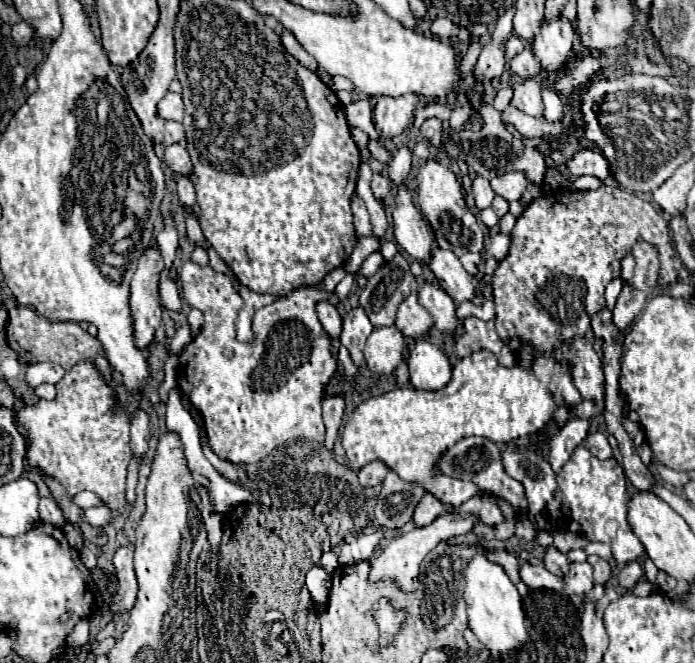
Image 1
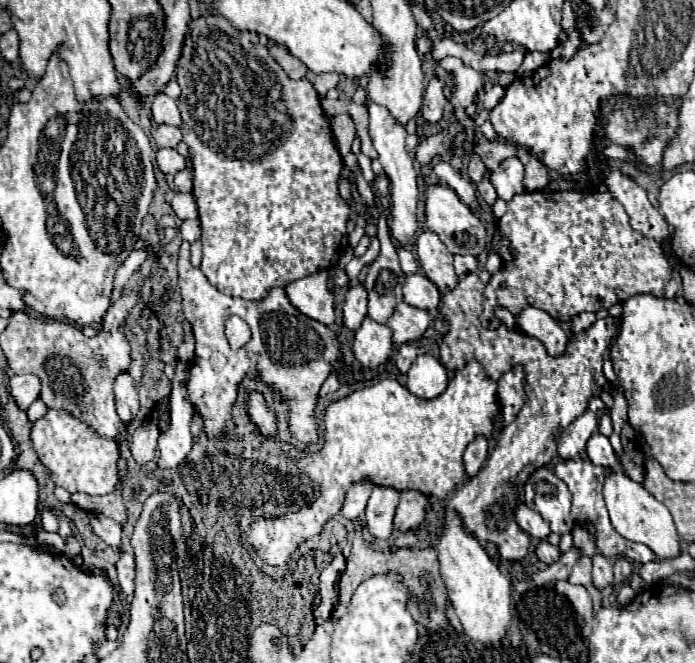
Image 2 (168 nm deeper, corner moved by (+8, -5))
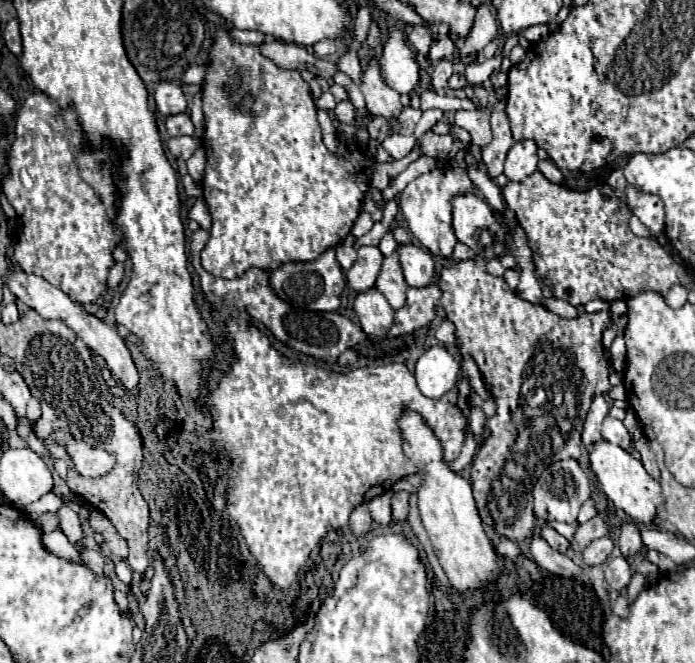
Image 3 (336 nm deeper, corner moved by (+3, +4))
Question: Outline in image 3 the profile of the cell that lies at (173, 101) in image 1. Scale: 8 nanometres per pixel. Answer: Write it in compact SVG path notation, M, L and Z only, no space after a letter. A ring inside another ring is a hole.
M159 82L153 96L155 96L155 102L157 102L157 110L163 116L181 114L181 112L187 110L185 94L183 94L183 90L177 82Z

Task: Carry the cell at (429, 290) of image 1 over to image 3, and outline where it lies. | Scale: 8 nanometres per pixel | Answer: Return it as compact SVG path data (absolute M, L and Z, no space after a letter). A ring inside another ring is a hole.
M413 244L399 246L399 260L401 268L405 274L405 282L413 288L425 288L435 282L435 266L433 266L433 256Z

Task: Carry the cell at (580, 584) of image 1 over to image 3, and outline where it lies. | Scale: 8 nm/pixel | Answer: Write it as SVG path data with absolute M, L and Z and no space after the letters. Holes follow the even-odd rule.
M609 536L593 540L583 552L583 562L587 566L599 566L599 564L603 564L607 560L611 550L613 550L613 540Z

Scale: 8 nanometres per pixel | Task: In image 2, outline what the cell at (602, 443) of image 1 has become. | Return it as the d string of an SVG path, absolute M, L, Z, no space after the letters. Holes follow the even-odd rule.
M598 431L590 437L586 453L588 453L588 457L590 457L590 461L594 465L602 465L602 467L610 469L610 467L614 467L618 463L618 457L616 457L616 453L614 453L608 437L604 437Z

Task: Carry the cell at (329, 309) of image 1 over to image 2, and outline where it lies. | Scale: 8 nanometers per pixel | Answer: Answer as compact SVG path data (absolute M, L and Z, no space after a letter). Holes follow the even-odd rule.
M328 271L312 273L284 287L288 301L306 317L324 325L334 323L334 293L328 287Z

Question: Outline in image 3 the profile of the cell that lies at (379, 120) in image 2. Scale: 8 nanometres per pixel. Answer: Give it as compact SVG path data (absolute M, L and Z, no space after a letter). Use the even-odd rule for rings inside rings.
M371 60L369 66L363 70L361 76L361 92L365 96L367 102L367 110L373 116L381 116L385 120L395 120L401 110L403 104L399 100L399 94L391 88L387 88L387 84L383 84L383 78L379 76L379 66L377 60Z

